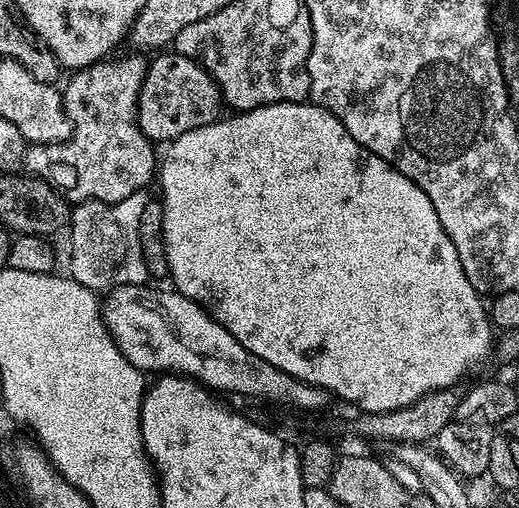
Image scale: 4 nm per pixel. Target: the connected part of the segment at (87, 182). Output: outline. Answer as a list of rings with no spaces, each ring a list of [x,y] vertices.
[[[133,55],[137,57],[129,57],[126,61],[113,61],[114,59],[102,59],[97,61],[93,65],[88,65],[85,69],[76,70],[72,74],[73,77],[69,81],[69,86],[63,89],[64,96],[64,105],[65,105],[65,113],[68,117],[70,124],[73,125],[73,133],[70,135],[69,140],[62,144],[30,144],[25,151],[25,165],[28,168],[33,168],[30,170],[33,171],[45,171],[41,169],[45,169],[49,165],[49,161],[58,161],[61,165],[66,165],[67,168],[73,169],[73,173],[77,176],[77,185],[82,189],[86,194],[84,195],[86,198],[95,200],[95,201],[108,201],[110,203],[115,201],[122,201],[123,199],[127,199],[131,195],[135,195],[136,193],[142,192],[146,187],[145,184],[148,183],[149,180],[154,180],[155,172],[159,167],[159,157],[158,154],[153,154],[153,149],[155,149],[154,142],[149,140],[148,135],[144,133],[141,129],[141,124],[137,122],[137,100],[139,99],[139,95],[141,94],[141,86],[145,83],[145,70],[147,68],[146,58],[141,58],[144,56],[141,55]]]

